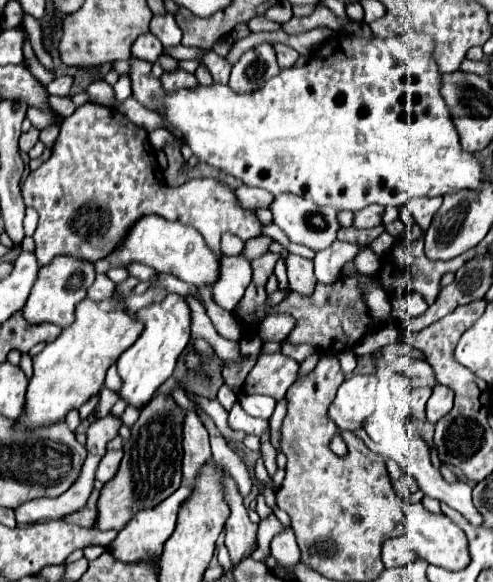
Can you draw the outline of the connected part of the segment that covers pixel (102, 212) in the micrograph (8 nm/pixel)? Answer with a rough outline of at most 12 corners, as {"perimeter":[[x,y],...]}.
{"perimeter":[[92,102],[22,184],[36,260],[106,258],[146,214],[220,250],[264,224],[218,178],[162,180],[148,132]]}

